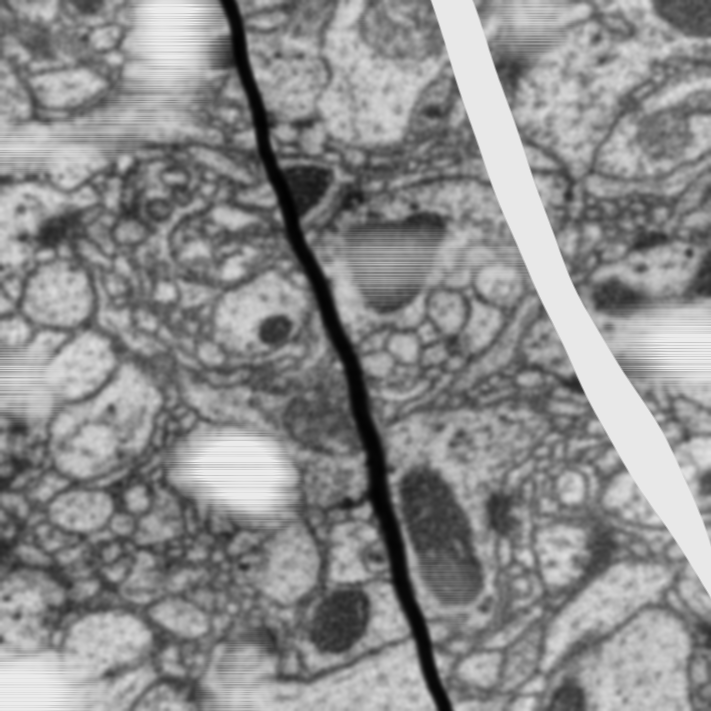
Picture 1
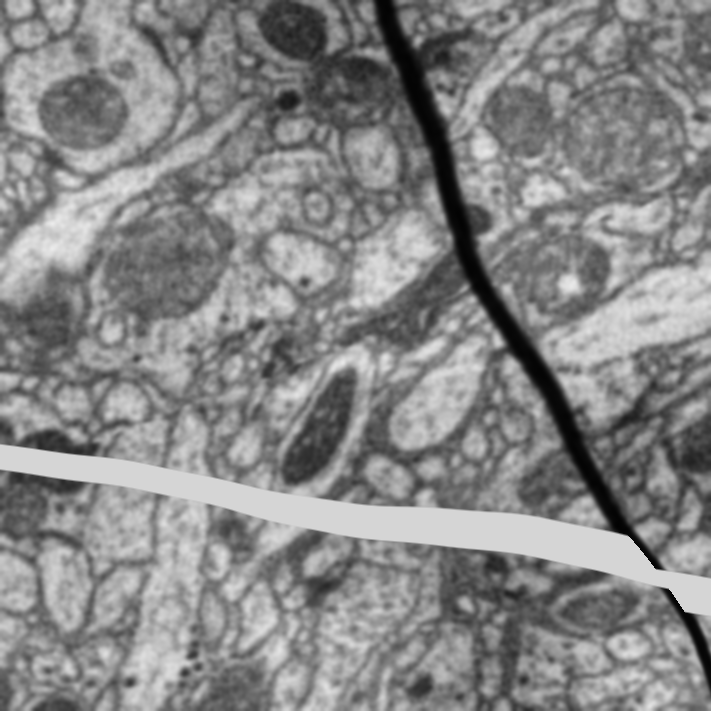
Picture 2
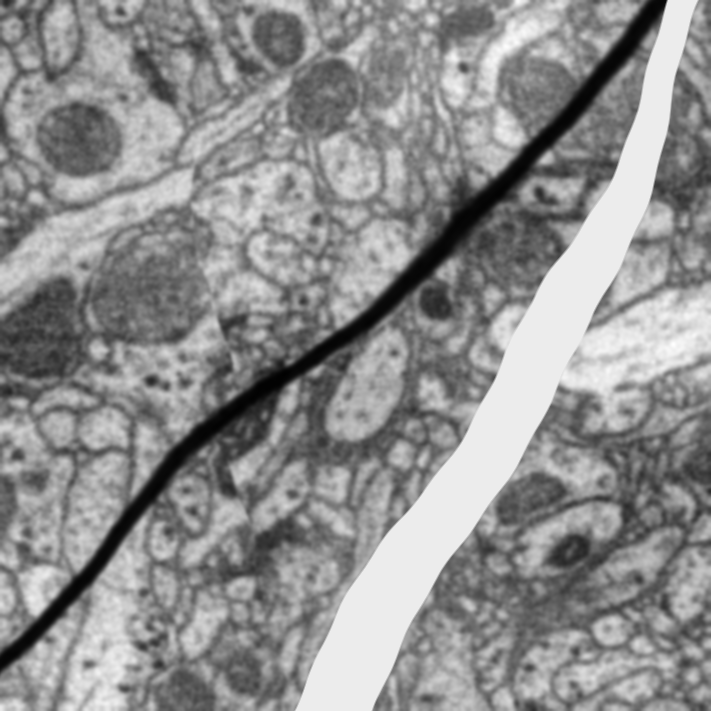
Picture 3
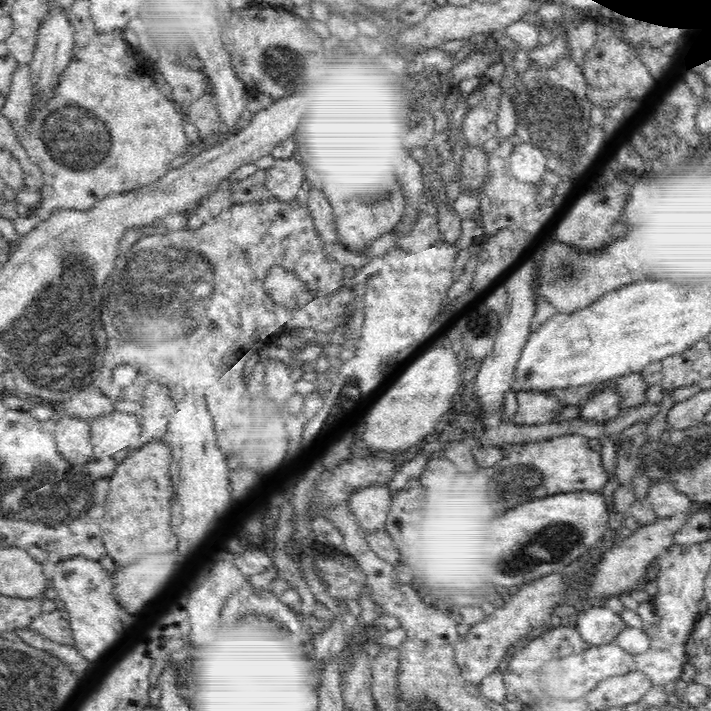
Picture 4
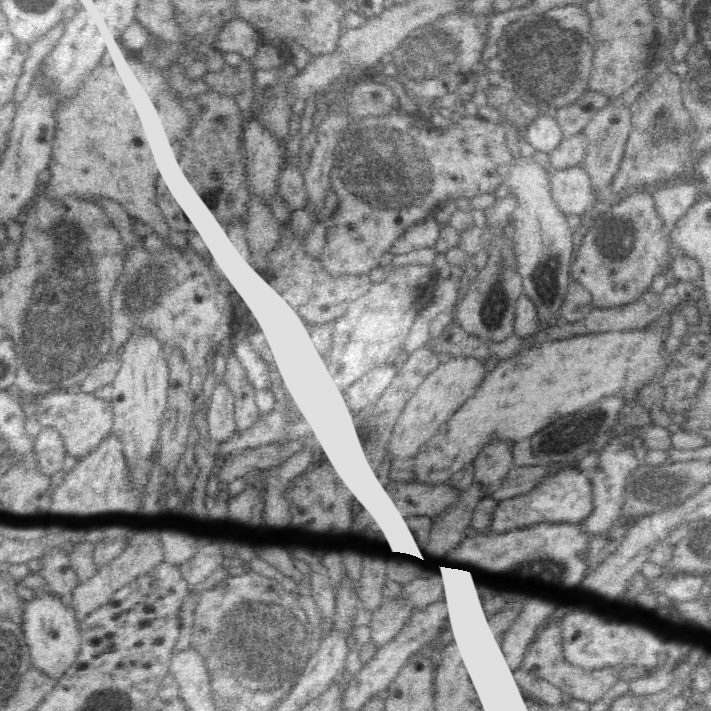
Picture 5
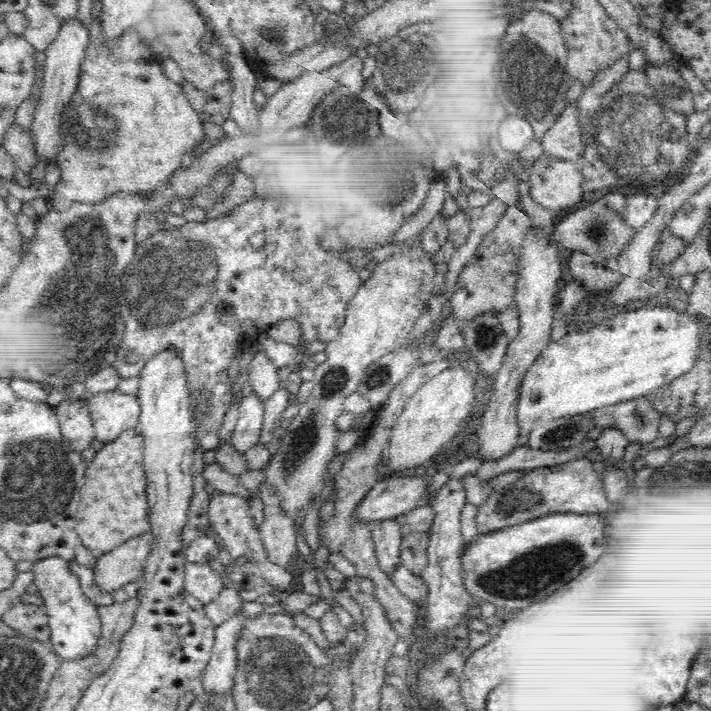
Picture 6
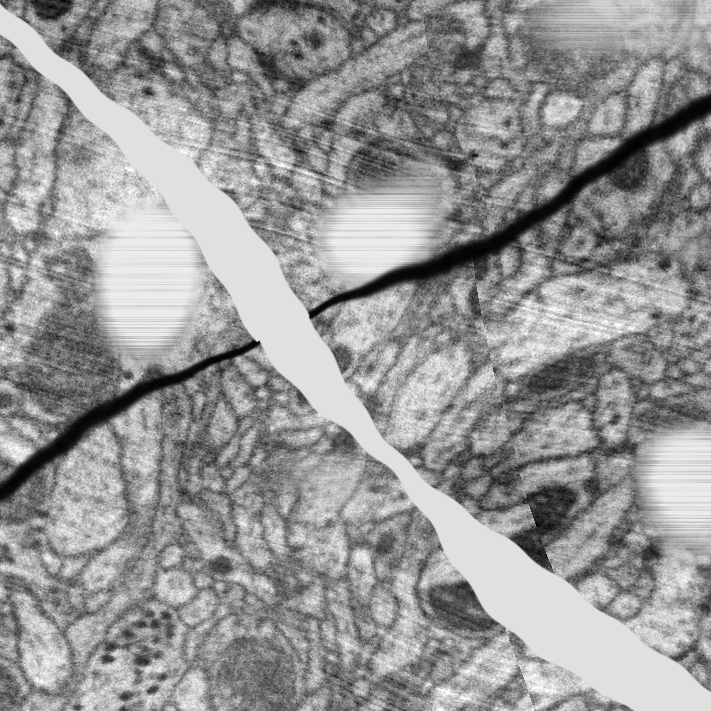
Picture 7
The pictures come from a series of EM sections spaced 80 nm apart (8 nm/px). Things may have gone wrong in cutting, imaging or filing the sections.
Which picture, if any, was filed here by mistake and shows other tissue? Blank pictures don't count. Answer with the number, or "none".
1

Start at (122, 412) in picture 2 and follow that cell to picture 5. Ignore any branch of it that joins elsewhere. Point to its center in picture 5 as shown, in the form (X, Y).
(84, 421)

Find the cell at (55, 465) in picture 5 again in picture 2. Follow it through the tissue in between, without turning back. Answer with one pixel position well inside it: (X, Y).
(73, 402)

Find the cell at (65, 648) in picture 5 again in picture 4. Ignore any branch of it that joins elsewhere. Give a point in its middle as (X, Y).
(85, 587)

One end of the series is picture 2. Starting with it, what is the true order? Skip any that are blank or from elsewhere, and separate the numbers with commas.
2, 3, 4, 6, 7, 5

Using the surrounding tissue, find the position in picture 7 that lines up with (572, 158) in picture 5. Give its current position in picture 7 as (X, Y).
(597, 129)

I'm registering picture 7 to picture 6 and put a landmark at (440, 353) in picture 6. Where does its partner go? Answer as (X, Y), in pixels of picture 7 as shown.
(434, 333)

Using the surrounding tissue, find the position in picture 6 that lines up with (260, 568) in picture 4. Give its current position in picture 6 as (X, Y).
(282, 603)

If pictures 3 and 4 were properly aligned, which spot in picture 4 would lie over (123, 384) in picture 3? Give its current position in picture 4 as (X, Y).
(138, 393)

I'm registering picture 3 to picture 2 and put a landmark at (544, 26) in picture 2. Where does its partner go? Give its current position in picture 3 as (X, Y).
(573, 11)

